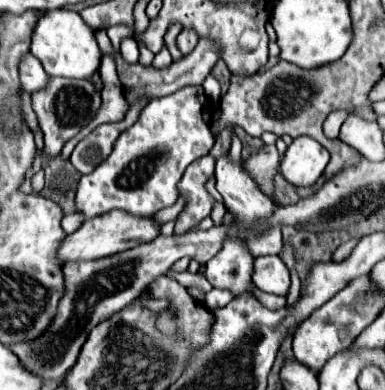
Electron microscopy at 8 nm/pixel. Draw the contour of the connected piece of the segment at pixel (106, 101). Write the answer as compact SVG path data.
M110 55L102 57L100 79L104 83L104 87L102 87L102 107L100 107L96 117L86 127L83 127L76 136L66 142L60 153L64 160L69 160L72 151L79 141L86 137L87 134L90 134L97 126L102 125L102 123L122 121L124 115L126 115L128 103L126 103L126 99L122 95L122 85L118 81L116 65L114 65L114 59Z

